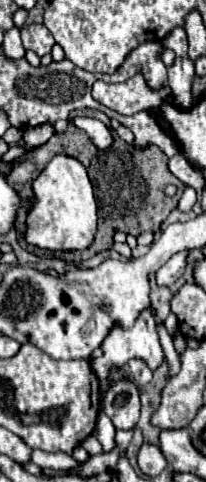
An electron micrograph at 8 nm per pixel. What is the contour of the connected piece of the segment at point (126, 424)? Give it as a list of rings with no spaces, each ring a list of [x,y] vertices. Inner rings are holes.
[[[132,381],[116,383],[104,397],[104,413],[116,429],[134,429],[140,415],[140,395]]]

